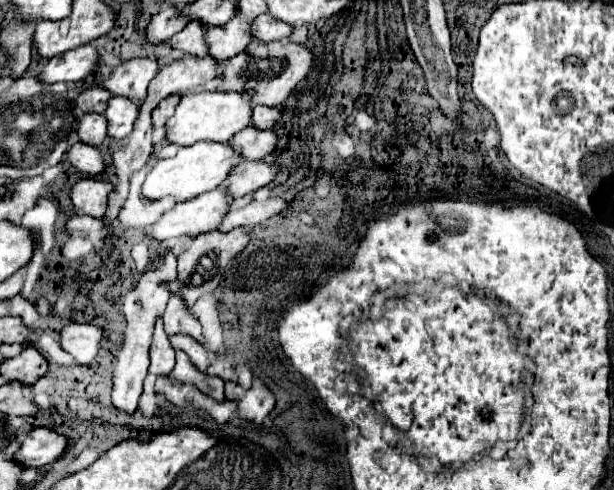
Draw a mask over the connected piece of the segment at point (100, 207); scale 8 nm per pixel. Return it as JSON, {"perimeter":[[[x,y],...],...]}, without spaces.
{"perimeter":[[[83,178],[71,186],[71,202],[77,214],[93,218],[105,216],[105,200],[109,196],[109,182],[97,178]]]}

